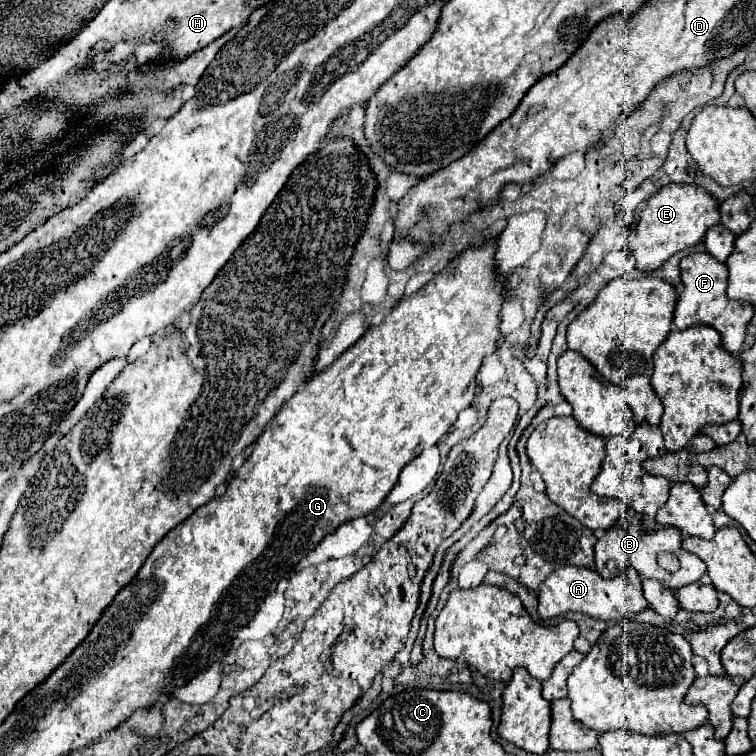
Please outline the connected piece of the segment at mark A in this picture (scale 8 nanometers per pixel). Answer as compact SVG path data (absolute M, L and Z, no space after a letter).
M560 567L556 569L556 573L552 573L538 591L538 615L540 619L556 619L562 617L570 611L580 611L582 615L588 617L596 617L602 621L610 621L610 619L620 619L626 615L634 615L640 613L642 609L646 609L646 599L642 595L642 581L640 575L636 573L636 569L628 567L622 569L616 577L612 579L604 579L600 577L594 569L584 569L584 567Z

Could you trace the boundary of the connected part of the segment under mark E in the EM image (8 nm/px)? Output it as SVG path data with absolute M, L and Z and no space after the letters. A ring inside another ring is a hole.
M664 185L646 201L642 201L634 209L636 219L632 221L632 235L628 239L630 253L636 259L638 271L656 271L662 263L666 263L678 251L694 247L704 239L704 233L720 223L718 201L702 187L690 185Z

